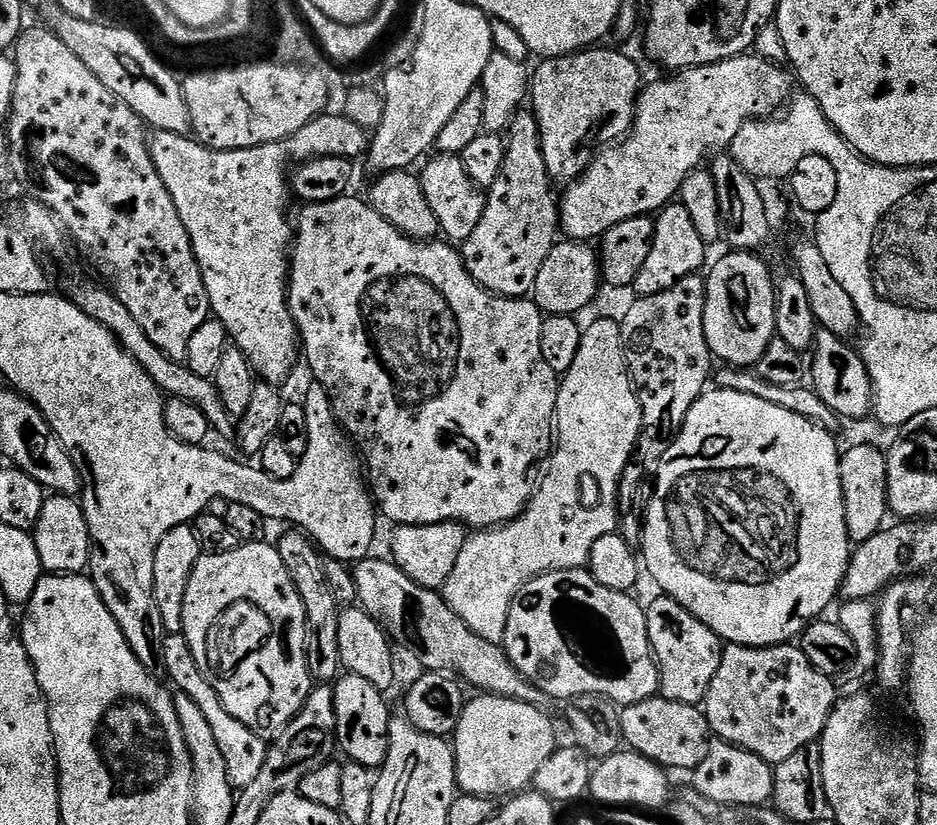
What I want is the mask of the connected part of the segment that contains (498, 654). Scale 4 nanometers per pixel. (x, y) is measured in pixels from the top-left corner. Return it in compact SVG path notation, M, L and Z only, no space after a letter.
M372 559L358 560L351 565L359 607L379 622L397 645L413 648L421 669L455 674L465 685L473 684L484 694L514 698L527 704L541 703L542 693L513 666L503 647L474 634L437 589L423 588L391 559Z

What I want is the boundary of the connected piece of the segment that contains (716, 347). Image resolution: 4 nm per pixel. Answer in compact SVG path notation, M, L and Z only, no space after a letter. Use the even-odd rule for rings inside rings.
M732 250L727 253L729 256L724 256L712 268L712 273L707 273L704 289L706 290L706 306L704 307L704 329L706 330L706 342L708 350L712 353L717 361L723 362L725 365L741 370L751 369L757 362L758 358L762 358L762 354L766 354L766 346L770 346L770 342L777 339L776 335L776 280L770 269L764 265L764 260L760 254L756 252L741 252Z

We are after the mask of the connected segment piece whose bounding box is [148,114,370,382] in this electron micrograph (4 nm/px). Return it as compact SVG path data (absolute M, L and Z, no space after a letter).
M321 114L316 116L302 130L298 130L294 135L287 136L284 140L270 142L269 144L259 144L253 148L239 148L238 150L214 150L207 148L205 144L193 138L191 135L170 134L169 132L153 131L148 141L148 149L154 158L154 166L166 186L170 190L170 198L174 198L174 206L178 206L178 218L182 218L182 226L186 226L186 234L190 234L192 239L192 249L196 255L196 261L200 267L200 273L206 286L208 295L208 306L211 315L226 326L231 343L235 347L241 348L246 354L249 364L252 365L255 375L264 382L281 382L296 368L296 359L299 361L302 356L302 341L300 331L296 329L296 323L292 317L292 311L288 305L288 273L290 271L290 249L294 243L294 224L290 219L288 221L288 196L290 200L290 169L297 162L313 160L316 156L347 156L349 158L363 157L369 148L370 136L358 122L354 122L349 116L337 114L337 116L328 116Z

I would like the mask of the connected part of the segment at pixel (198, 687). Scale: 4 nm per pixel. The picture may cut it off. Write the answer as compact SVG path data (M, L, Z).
M182 634L165 635L160 662L163 675L168 675L176 683L175 691L186 694L186 698L190 698L190 702L195 702L198 710L202 710L202 715L205 716L210 731L214 733L214 739L218 742L218 750L222 750L222 758L226 761L226 774L233 789L250 786L250 782L258 778L262 762L266 762L268 749L265 741L260 741L263 739L254 730L242 726L242 722L238 722L238 718L234 718L234 714L230 714L230 710L222 706L218 694L214 694L214 686L210 686L210 682L202 678L202 670L198 670L198 662L194 662L194 650L190 650L190 642L186 642Z

